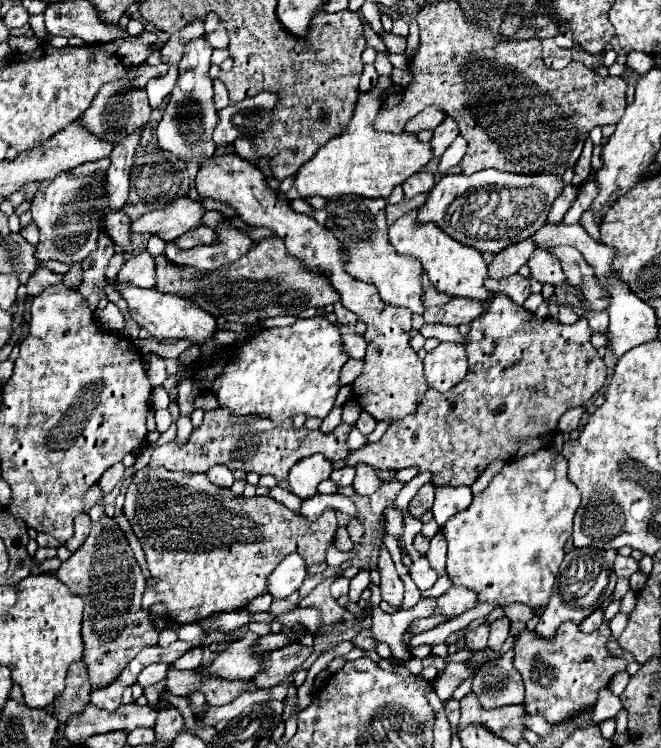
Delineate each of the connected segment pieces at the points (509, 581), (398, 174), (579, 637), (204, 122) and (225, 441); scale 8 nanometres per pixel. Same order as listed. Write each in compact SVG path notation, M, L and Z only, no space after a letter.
M552 447L540 449L522 459L514 459L490 481L490 485L474 495L468 509L456 513L442 525L442 535L448 543L448 577L454 585L462 585L478 595L478 603L506 607L524 603L534 611L546 607L558 567L564 559L564 545L572 535L572 517L580 505L580 491L566 475L566 459Z
M380 76L374 91L362 93L348 129L330 139L318 153L302 165L296 175L296 189L304 199L310 195L320 195L324 199L334 199L342 195L360 195L360 197L382 197L388 199L392 189L406 181L410 175L418 173L430 159L430 143L418 141L412 133L382 133L374 129L374 117L378 113L378 103L386 89L392 86L390 77Z
M604 621L596 631L582 633L578 625L564 623L554 639L540 639L524 629L516 637L514 667L526 685L524 707L528 715L542 715L550 725L562 723L574 711L590 707L598 699L598 691L608 687L610 679L626 669L626 661L612 657L606 649L610 627Z
M204 37L192 39L192 43L188 43L184 57L178 65L180 75L178 75L176 87L170 95L170 103L164 111L164 117L156 129L160 147L178 155L184 161L200 163L200 161L212 157L216 151L216 145L210 139L212 127L216 127L216 109L212 103L214 91L212 91L212 79L208 75L210 55L212 55L212 47L206 43Z
M222 407L212 409L204 415L204 421L198 429L194 429L190 441L186 445L176 445L168 441L154 449L150 457L150 465L166 467L168 471L190 471L190 473L206 473L216 463L230 467L232 471L254 471L258 475L274 475L278 481L288 479L288 473L294 463L314 453L326 455L330 461L340 461L350 455L350 447L346 443L348 433L354 425L340 423L328 435L322 431L308 431L302 427L300 431L292 427L292 419L284 423L276 423L264 417L236 417Z

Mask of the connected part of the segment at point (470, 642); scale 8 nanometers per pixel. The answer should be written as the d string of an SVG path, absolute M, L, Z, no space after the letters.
M482 625L482 627L466 633L466 635L464 635L464 641L466 641L466 645L468 645L472 651L482 651L482 649L486 649L488 633L490 633L490 627L488 627L488 625Z

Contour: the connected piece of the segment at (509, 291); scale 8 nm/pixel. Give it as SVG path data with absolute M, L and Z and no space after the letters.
M510 275L510 277L498 281L498 289L504 291L514 303L522 305L530 295L530 279L522 277L522 275Z

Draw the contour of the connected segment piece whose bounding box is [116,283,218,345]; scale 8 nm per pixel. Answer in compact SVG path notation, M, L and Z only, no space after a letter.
M118 283L116 291L128 303L128 311L130 311L132 319L156 339L190 339L198 345L204 345L206 341L212 339L214 331L218 329L216 319L210 313L206 313L204 309L200 309L188 297L162 293L156 289L140 289L130 283Z

